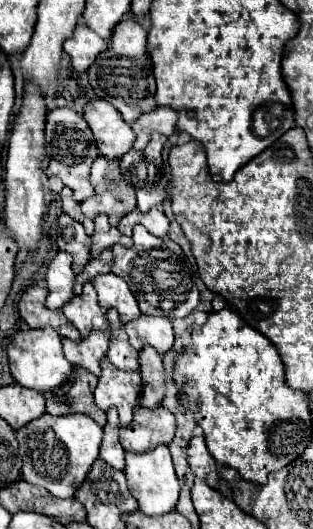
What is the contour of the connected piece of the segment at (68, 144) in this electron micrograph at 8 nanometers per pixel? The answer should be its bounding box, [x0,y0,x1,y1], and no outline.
[46,108,100,202]

